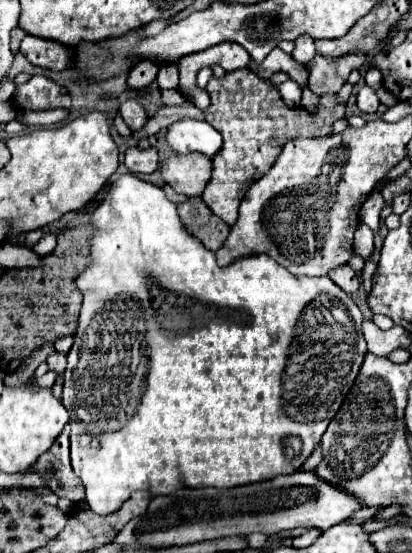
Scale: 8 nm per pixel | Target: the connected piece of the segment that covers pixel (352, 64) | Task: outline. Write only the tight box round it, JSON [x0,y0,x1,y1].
[308,53,366,95]

